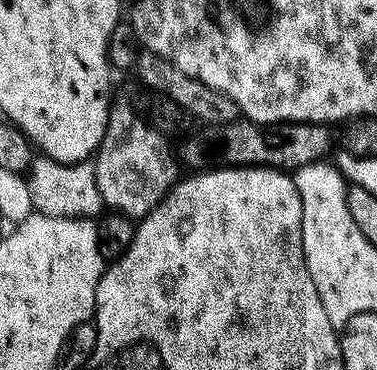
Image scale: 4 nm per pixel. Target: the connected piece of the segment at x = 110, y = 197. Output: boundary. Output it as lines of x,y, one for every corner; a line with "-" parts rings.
116,100
111,106
111,114
105,127
105,135
101,139
99,148
93,154
97,191
101,191
104,206
112,213
120,213
132,219
148,217
163,198
170,193
176,181
180,180
180,162
177,160
176,150
166,136
159,133
147,120
146,116
135,114
135,109
127,101

